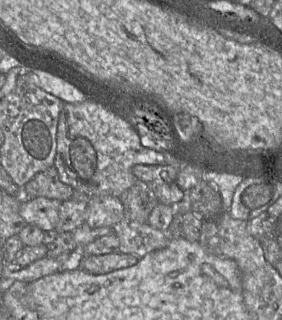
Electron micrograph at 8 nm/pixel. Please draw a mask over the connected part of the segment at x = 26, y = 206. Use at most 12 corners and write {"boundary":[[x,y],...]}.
{"boundary":[[24,199],[20,216],[42,231],[56,227],[61,203]]}

